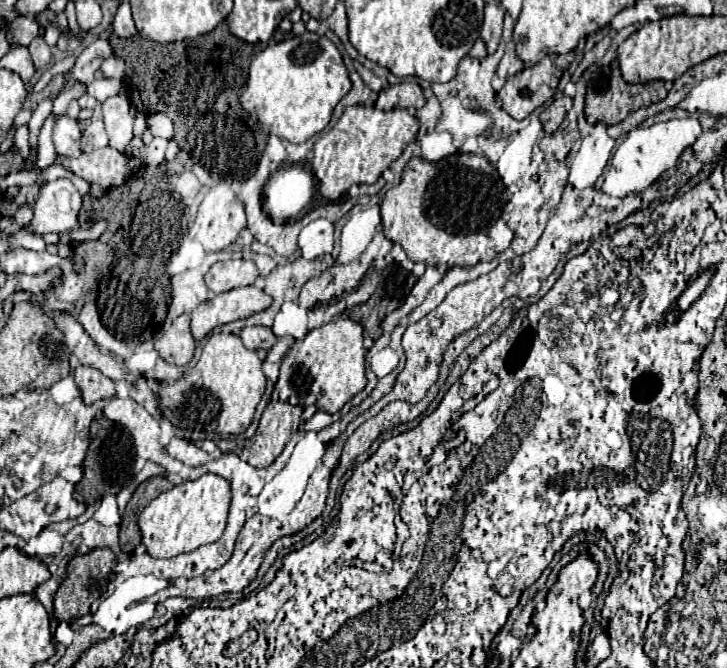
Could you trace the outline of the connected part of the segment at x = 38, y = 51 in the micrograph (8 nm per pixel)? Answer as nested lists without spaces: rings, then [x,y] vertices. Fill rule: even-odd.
[[[38,35],[32,43],[30,43],[30,55],[32,55],[32,61],[34,61],[34,67],[36,69],[44,69],[50,61],[50,47],[46,45],[46,41]]]

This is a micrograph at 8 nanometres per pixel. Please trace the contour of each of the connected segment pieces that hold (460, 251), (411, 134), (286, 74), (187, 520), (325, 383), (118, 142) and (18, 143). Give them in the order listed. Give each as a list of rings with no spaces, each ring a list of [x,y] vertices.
[[[458,151],[436,163],[424,161],[422,157],[412,157],[404,167],[402,181],[392,189],[388,189],[380,205],[380,211],[382,211],[384,235],[390,241],[400,243],[412,261],[416,263],[422,261],[426,265],[466,267],[466,265],[476,265],[478,261],[490,261],[510,245],[514,233],[502,217],[506,203],[508,203],[506,187],[496,167],[484,155]]]
[[[374,105],[348,107],[338,123],[314,145],[312,171],[318,177],[318,191],[328,201],[336,201],[354,183],[376,183],[384,169],[396,161],[418,133],[418,119],[408,109],[382,111]]]
[[[306,31],[300,37],[266,47],[252,59],[240,103],[244,111],[256,117],[264,133],[288,139],[290,143],[304,143],[330,123],[334,107],[350,87],[352,81],[336,45],[324,35]]]
[[[206,473],[196,481],[184,481],[164,493],[160,493],[152,503],[140,513],[142,543],[152,557],[168,559],[180,553],[194,551],[206,543],[214,543],[222,537],[226,529],[226,517],[230,507],[230,485],[224,477]]]
[[[340,315],[336,321],[324,323],[322,327],[308,331],[302,341],[296,341],[280,365],[280,377],[276,383],[280,401],[302,407],[316,405],[326,413],[340,411],[348,399],[366,387],[366,347],[362,343],[362,331],[364,329],[360,323],[352,321],[346,315]]]
[[[114,95],[108,97],[102,103],[102,113],[104,113],[104,125],[106,125],[106,133],[112,147],[124,151],[132,139],[132,117],[128,113],[130,103],[126,97],[122,95]]]
[[[18,127],[16,137],[14,137],[14,147],[20,151],[24,163],[28,161],[28,153],[30,153],[30,143],[28,143],[28,127]]]

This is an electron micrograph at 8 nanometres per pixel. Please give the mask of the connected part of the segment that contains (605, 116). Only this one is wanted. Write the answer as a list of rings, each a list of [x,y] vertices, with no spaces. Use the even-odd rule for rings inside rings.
[[[610,63],[606,69],[602,67],[600,69],[600,75],[594,77],[590,83],[588,83],[588,93],[586,93],[586,107],[584,107],[584,113],[586,113],[586,121],[588,123],[604,123],[604,125],[616,125],[620,121],[624,121],[632,111],[638,111],[640,107],[648,107],[656,101],[662,101],[664,97],[668,95],[666,87],[664,87],[664,81],[650,81],[650,83],[644,83],[644,85],[628,85],[622,75],[620,75],[620,69],[616,63]]]

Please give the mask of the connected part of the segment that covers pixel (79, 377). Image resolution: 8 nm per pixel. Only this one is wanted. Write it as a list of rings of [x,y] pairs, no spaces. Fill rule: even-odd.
[[[80,365],[74,371],[74,381],[78,385],[78,389],[82,391],[82,399],[86,405],[100,401],[100,399],[110,399],[114,397],[114,381],[104,377],[98,369],[92,367],[84,367]]]

